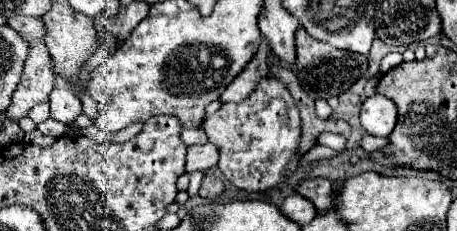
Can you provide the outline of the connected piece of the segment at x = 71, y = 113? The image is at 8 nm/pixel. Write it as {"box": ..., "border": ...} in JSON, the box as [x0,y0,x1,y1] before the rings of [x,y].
{"box":[50,85,82,123],"border":[[[60,85],[50,95],[50,117],[60,123],[72,123],[82,115],[82,101],[74,95],[72,89]]]}

